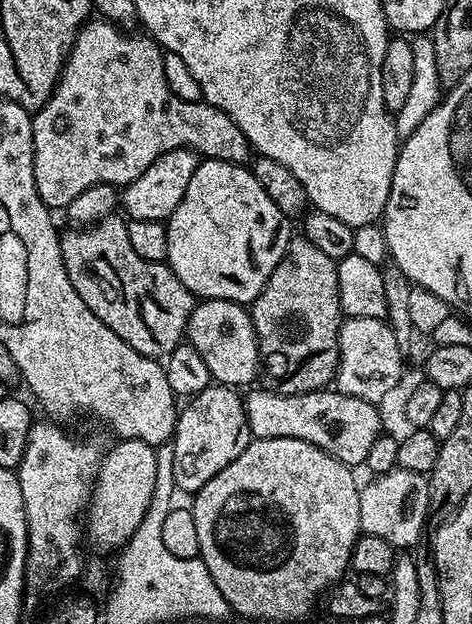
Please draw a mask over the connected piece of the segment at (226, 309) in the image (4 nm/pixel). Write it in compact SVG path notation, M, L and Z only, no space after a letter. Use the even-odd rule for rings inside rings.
M216 298L202 299L196 305L195 310L189 316L189 324L187 325L186 341L193 348L197 348L197 352L201 355L201 360L205 360L205 364L209 367L212 379L220 386L230 386L232 388L250 387L256 377L261 374L261 359L259 356L259 341L255 335L253 328L253 320L251 319L251 311L246 305L238 302L230 302L229 300L217 300Z

